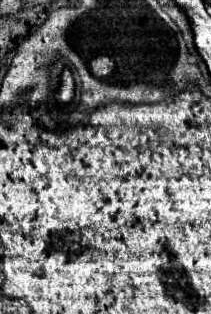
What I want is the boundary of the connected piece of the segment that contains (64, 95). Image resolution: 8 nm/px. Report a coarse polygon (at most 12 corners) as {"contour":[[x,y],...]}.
{"contour":[[62,73],[62,85],[56,91],[58,103],[68,103],[74,97],[72,73]]}

